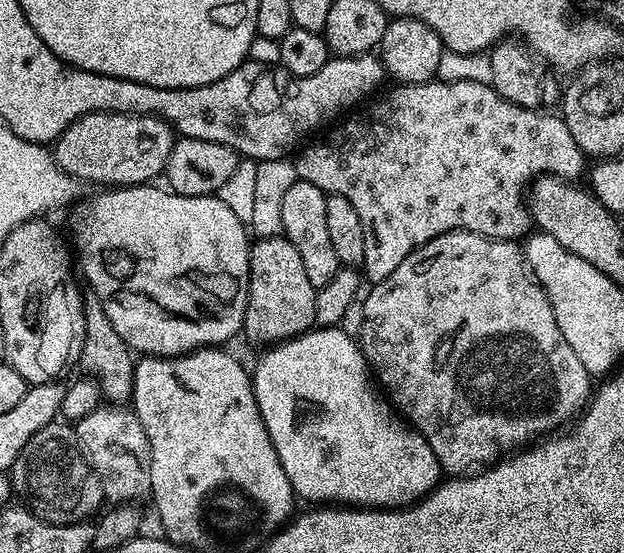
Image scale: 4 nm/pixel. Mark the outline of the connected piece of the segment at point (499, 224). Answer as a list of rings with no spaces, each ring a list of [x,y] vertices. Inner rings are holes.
[[[469,80],[406,83],[394,88],[345,117],[350,119],[342,118],[333,125],[338,127],[330,126],[317,137],[322,139],[306,142],[300,148],[301,156],[295,159],[300,182],[315,185],[326,195],[347,197],[359,213],[363,224],[363,275],[370,284],[391,277],[399,261],[449,231],[473,231],[488,239],[524,240],[531,231],[526,195],[533,180],[541,175],[558,175],[577,181],[584,171],[586,174],[587,157],[575,145],[575,137],[571,137],[571,129],[567,129],[560,114],[520,107],[507,101],[493,86]]]

